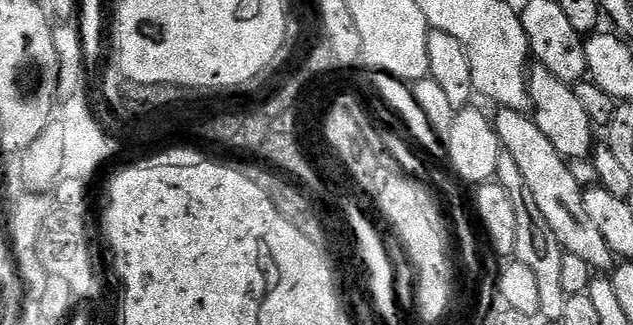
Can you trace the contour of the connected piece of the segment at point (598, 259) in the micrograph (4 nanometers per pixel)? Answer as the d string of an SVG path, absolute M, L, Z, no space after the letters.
M502 107L496 113L495 126L502 148L515 157L527 181L527 189L531 189L531 197L535 197L535 205L539 205L539 213L543 213L562 248L570 255L583 257L583 261L587 261L594 269L612 268L615 263L613 250L607 241L603 241L603 233L595 229L595 221L587 217L587 209L583 209L583 188L575 181L575 177L571 177L568 162L557 152L555 145L543 137L537 124L525 111Z

